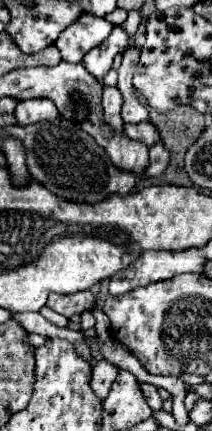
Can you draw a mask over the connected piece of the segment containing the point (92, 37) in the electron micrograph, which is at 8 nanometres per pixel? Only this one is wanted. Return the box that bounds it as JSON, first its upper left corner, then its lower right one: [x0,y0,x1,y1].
[55,16,113,64]

